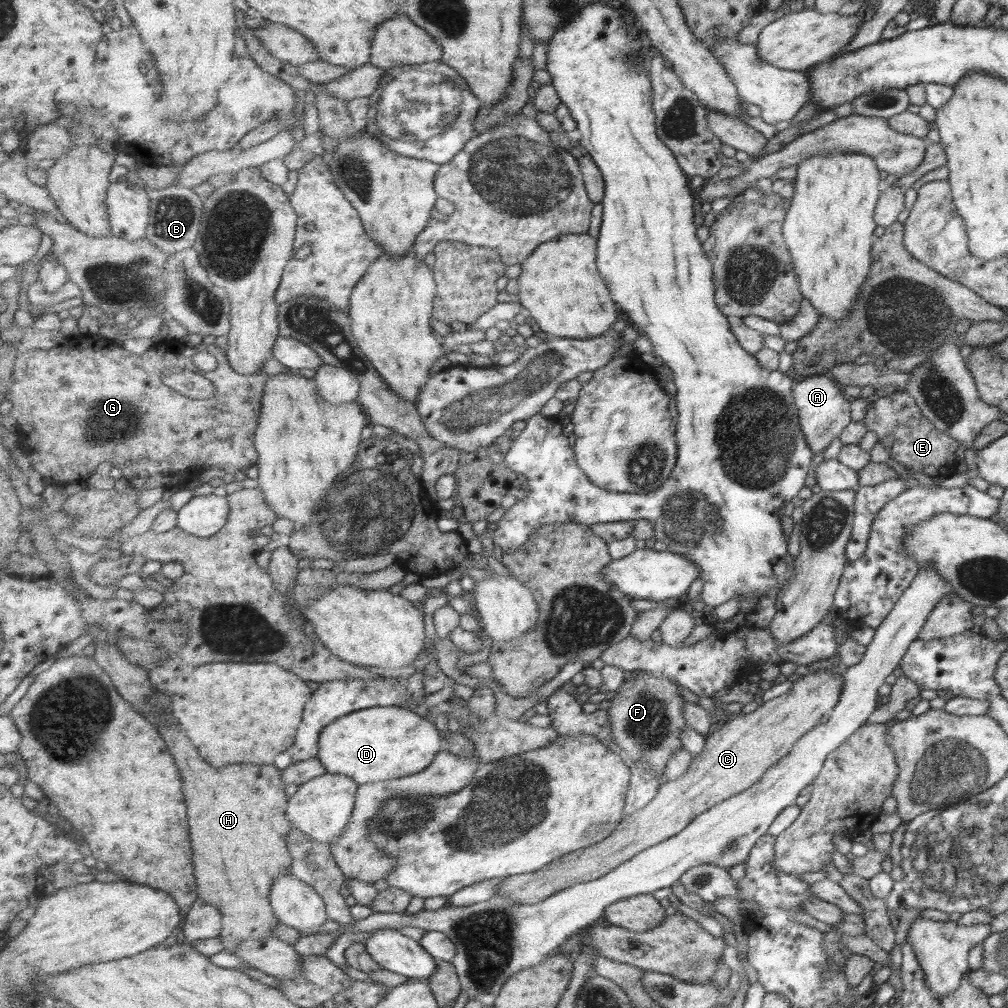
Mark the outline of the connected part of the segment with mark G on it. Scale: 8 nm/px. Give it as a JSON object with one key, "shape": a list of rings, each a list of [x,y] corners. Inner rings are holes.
{"shape":[[[97,335],[86,336],[86,340],[76,346],[63,343],[51,350],[29,350],[17,357],[13,385],[7,390],[7,400],[14,404],[12,415],[17,420],[17,429],[24,430],[30,440],[31,448],[27,453],[35,470],[42,473],[49,483],[68,483],[75,479],[87,480],[97,473],[105,461],[111,461],[134,484],[129,493],[89,487],[66,497],[62,510],[75,518],[74,536],[110,538],[117,530],[128,526],[144,510],[138,504],[138,494],[164,484],[164,475],[172,474],[170,466],[178,464],[176,470],[182,472],[190,472],[192,468],[198,470],[198,466],[212,466],[226,471],[232,478],[238,472],[247,472],[259,464],[260,453],[255,436],[261,424],[265,386],[272,376],[267,373],[250,376],[240,374],[235,366],[231,366],[228,352],[216,344],[212,346],[212,352],[218,357],[217,369],[202,371],[194,365],[192,357],[207,350],[210,350],[210,346],[203,343],[197,347],[187,347],[182,340],[160,339],[148,352],[138,356],[114,344],[114,340],[109,341]],[[180,366],[200,372],[215,381],[215,397],[194,400],[170,388],[164,382],[163,375],[167,368]]]}

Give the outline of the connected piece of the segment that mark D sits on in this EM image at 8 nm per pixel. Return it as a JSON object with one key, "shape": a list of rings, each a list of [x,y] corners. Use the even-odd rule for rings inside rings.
{"shape":[[[378,706],[348,714],[328,725],[320,740],[318,757],[330,773],[348,775],[363,785],[422,773],[435,761],[436,757],[442,754],[440,750],[442,750],[443,739],[444,736],[440,734],[435,722],[428,717],[424,718],[408,708]]]}

